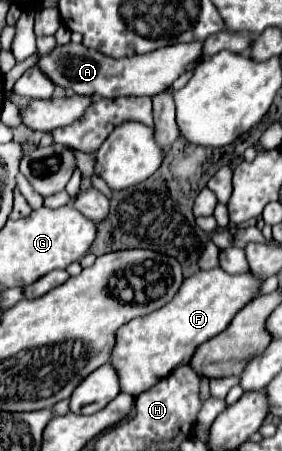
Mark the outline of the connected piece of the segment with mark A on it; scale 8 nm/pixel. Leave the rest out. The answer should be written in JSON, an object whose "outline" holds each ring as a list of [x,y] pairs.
{"outline":[[[187,42],[185,46],[165,46],[161,50],[153,50],[143,56],[131,58],[109,58],[93,48],[85,48],[83,44],[67,44],[57,46],[53,54],[41,56],[39,68],[61,88],[71,88],[75,94],[93,94],[103,98],[117,96],[155,96],[167,90],[183,72],[191,70],[201,58],[203,42]]]}

